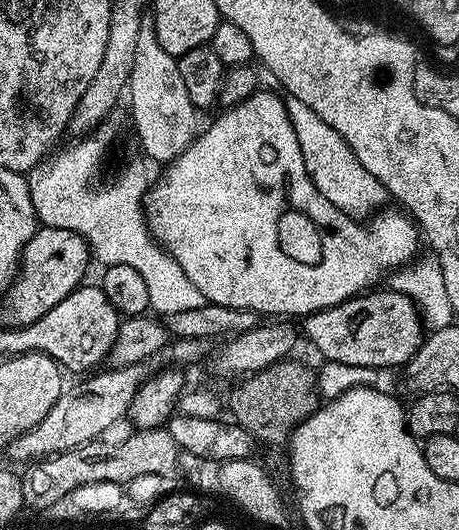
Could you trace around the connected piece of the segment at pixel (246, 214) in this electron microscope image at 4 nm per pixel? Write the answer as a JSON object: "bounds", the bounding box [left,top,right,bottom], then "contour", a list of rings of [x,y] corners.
{"bounds":[145,89,421,317],"contour":[[[260,89],[254,91],[245,101],[235,107],[226,108],[207,128],[202,128],[195,139],[178,155],[174,161],[162,168],[163,176],[150,184],[145,198],[147,227],[155,240],[181,265],[189,281],[197,285],[197,289],[204,295],[206,302],[217,305],[229,305],[233,309],[249,309],[261,317],[291,317],[299,315],[306,317],[314,311],[324,311],[327,307],[335,307],[353,296],[374,288],[375,283],[383,274],[386,276],[393,268],[410,262],[415,256],[415,250],[421,247],[421,232],[410,214],[402,210],[383,209],[366,222],[337,209],[313,185],[309,173],[305,169],[305,157],[301,157],[301,145],[297,145],[297,133],[293,133],[293,121],[289,121],[287,104],[284,98],[274,95],[271,91]]]}

